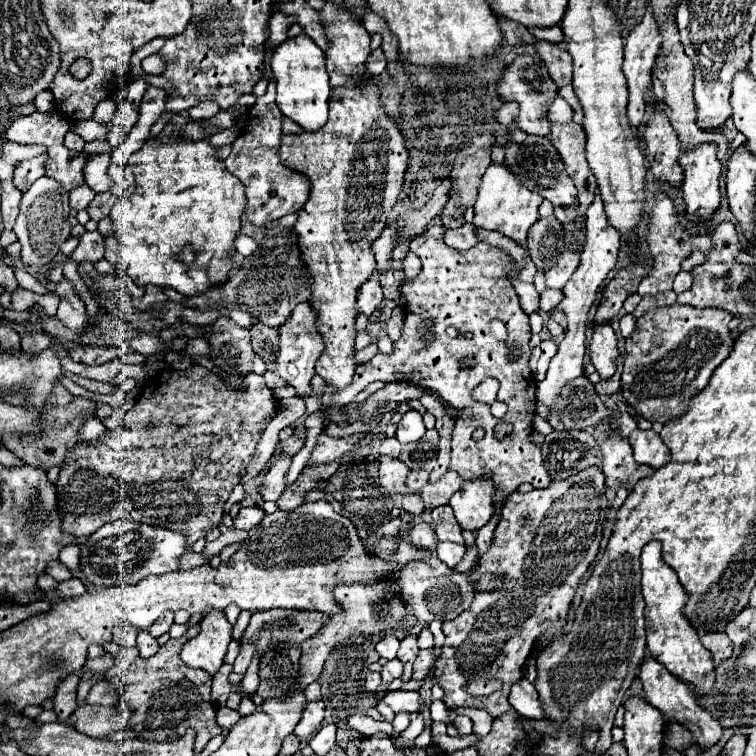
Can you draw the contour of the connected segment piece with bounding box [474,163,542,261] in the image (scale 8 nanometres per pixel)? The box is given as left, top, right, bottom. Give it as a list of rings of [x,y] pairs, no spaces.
[[[492,163],[482,177],[482,187],[480,187],[478,199],[474,203],[474,211],[476,211],[474,225],[482,227],[482,229],[498,231],[498,233],[514,239],[524,249],[526,261],[530,261],[528,247],[526,247],[526,233],[538,219],[538,205],[540,203],[542,203],[542,197],[532,193],[530,189],[522,187],[520,181],[508,171],[506,165]]]

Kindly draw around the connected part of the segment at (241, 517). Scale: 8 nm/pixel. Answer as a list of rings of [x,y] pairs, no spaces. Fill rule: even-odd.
[[[246,507],[240,509],[240,513],[234,517],[234,529],[246,529],[250,531],[252,527],[256,527],[264,517],[264,511],[260,507]]]

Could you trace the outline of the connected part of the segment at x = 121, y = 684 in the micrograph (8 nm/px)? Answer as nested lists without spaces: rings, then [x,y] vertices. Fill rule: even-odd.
[[[192,625],[182,639],[170,639],[158,649],[156,655],[144,659],[136,657],[130,665],[130,671],[122,677],[112,679],[114,687],[122,693],[122,701],[134,707],[130,719],[130,729],[136,731],[140,739],[146,741],[174,741],[186,733],[186,729],[196,729],[196,751],[200,753],[206,743],[222,733],[222,727],[214,719],[214,705],[210,701],[210,681],[212,677],[206,671],[190,669],[182,663],[180,651],[186,641],[198,635],[198,625]]]

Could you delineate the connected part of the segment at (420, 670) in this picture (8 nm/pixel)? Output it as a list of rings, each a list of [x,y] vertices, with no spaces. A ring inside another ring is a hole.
[[[426,649],[426,651],[420,651],[418,659],[414,661],[414,673],[412,673],[412,679],[424,679],[430,675],[434,667],[434,651],[432,649]]]

